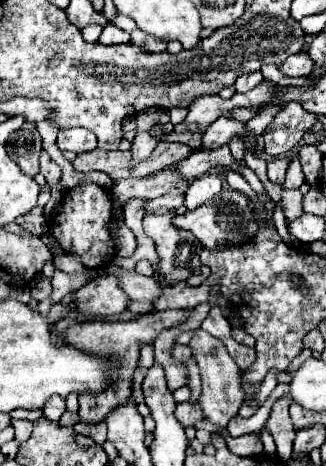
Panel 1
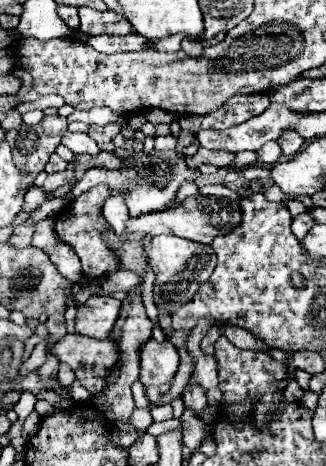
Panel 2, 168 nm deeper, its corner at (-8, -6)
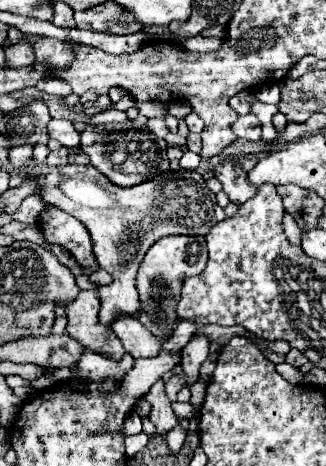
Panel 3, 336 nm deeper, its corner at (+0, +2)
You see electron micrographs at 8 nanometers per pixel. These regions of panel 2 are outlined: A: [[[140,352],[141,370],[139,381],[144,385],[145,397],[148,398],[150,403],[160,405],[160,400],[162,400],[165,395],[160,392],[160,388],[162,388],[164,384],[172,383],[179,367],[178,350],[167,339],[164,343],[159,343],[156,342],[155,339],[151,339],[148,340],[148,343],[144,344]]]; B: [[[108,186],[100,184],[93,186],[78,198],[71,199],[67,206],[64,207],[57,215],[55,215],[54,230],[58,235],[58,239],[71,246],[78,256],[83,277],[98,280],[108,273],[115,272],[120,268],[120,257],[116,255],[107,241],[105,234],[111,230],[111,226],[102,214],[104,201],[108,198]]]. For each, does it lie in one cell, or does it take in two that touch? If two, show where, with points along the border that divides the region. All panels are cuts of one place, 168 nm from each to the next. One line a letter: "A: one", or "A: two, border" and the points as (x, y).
A: one
B: one

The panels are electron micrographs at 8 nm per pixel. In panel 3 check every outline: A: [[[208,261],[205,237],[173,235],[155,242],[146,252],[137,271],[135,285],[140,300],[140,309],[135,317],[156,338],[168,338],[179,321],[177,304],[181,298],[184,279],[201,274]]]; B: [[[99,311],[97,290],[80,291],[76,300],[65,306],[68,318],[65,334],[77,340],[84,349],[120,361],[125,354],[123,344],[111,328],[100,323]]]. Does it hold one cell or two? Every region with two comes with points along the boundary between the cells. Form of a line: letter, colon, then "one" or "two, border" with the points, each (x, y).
A: one
B: one

